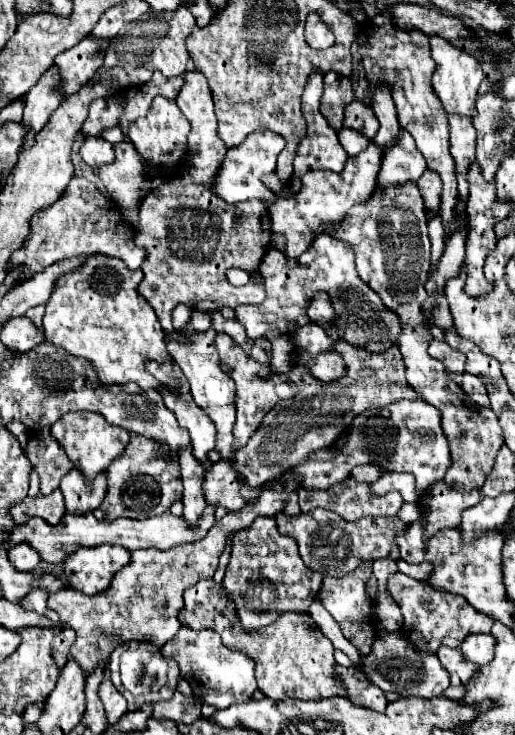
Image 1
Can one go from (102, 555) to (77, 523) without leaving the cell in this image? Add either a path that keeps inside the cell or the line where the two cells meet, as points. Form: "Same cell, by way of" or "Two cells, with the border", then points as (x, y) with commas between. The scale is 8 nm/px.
Two cells, with the border (63, 563), (66, 562), (66, 557), (69, 557), (70, 553), (74, 553), (79, 548), (119, 545), (132, 551)

